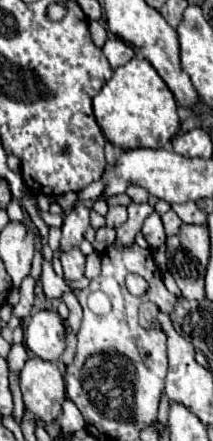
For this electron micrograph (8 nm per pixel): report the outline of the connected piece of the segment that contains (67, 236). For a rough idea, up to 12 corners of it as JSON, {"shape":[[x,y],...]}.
{"shape":[[74,206],[64,216],[60,252],[84,240],[88,208]]}

